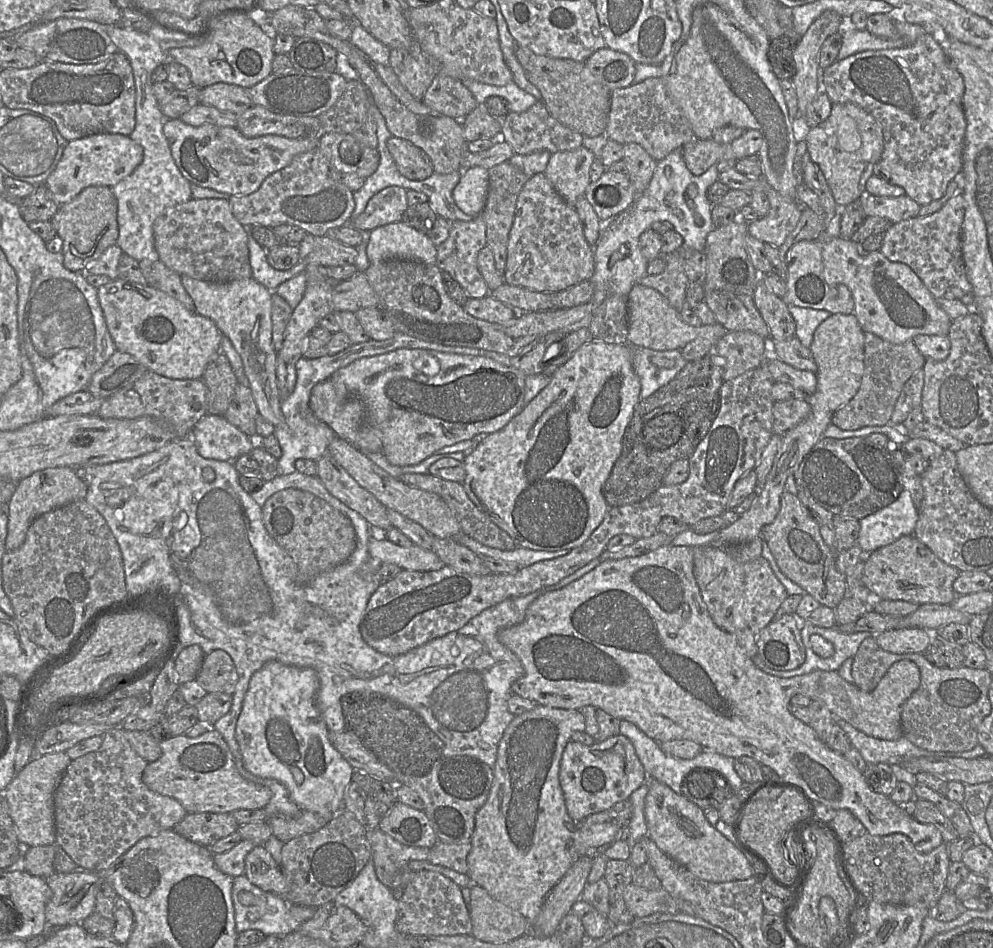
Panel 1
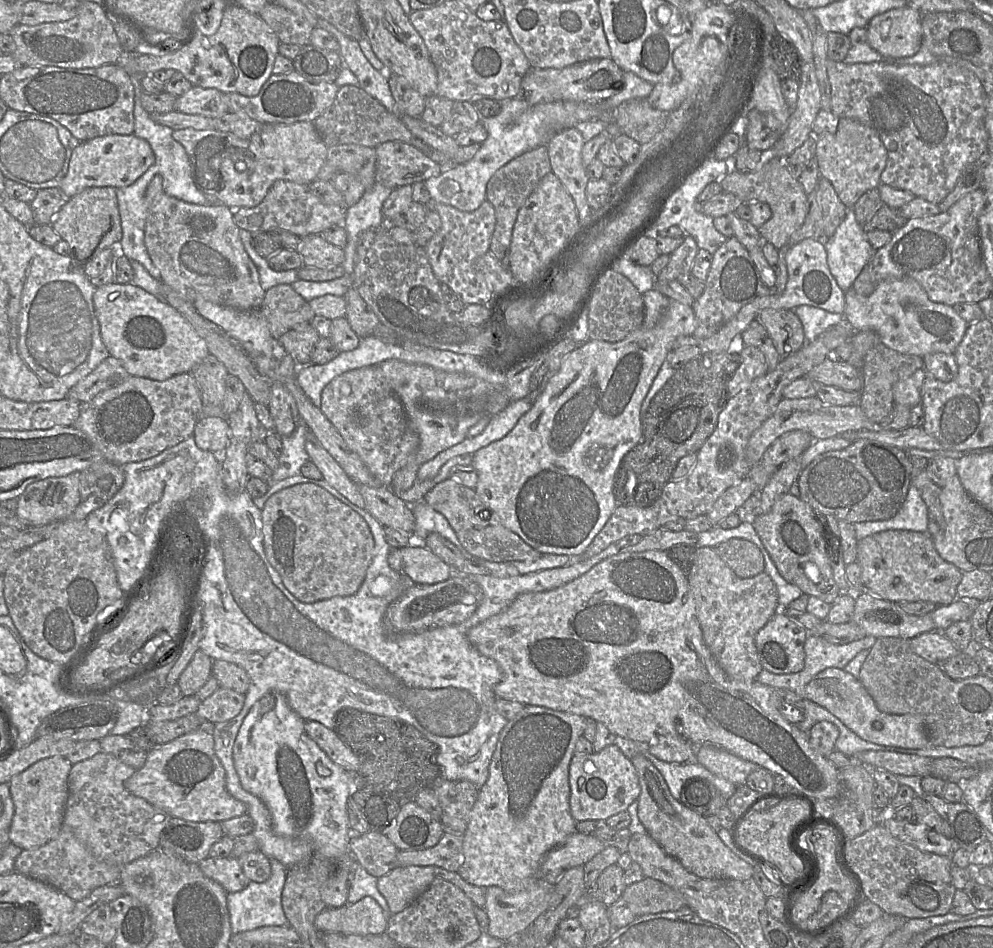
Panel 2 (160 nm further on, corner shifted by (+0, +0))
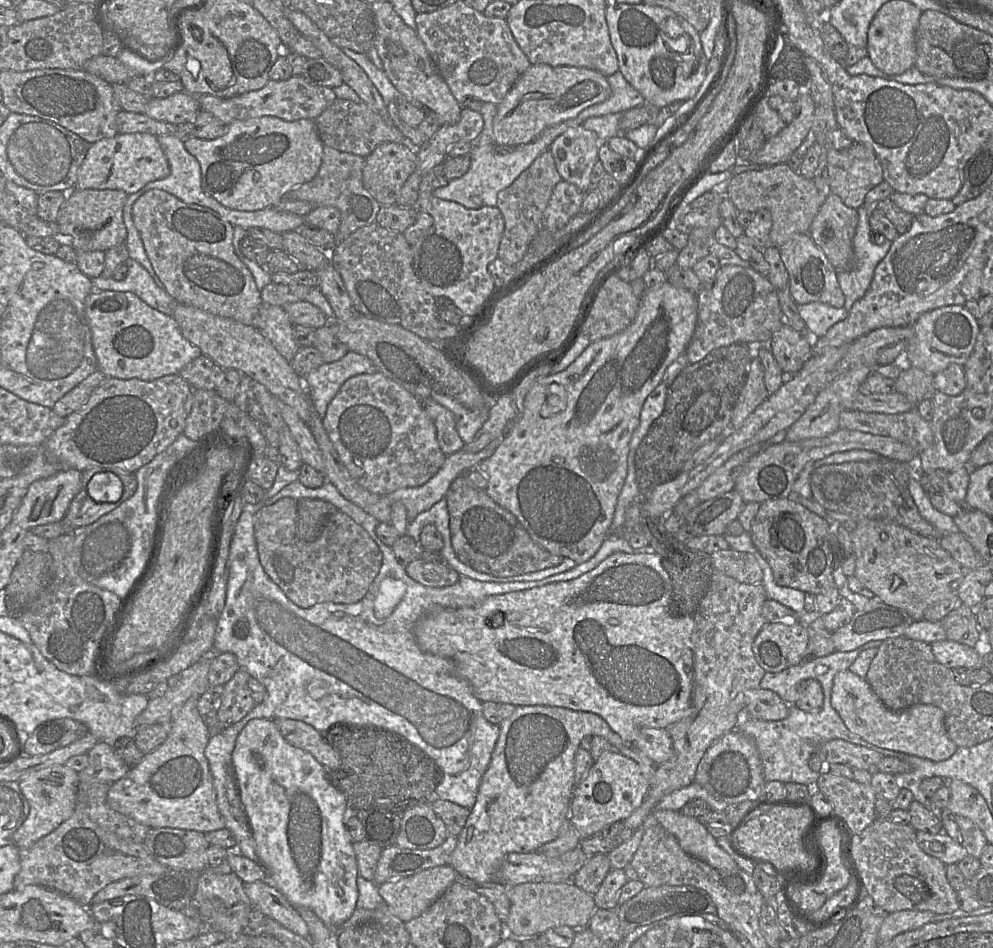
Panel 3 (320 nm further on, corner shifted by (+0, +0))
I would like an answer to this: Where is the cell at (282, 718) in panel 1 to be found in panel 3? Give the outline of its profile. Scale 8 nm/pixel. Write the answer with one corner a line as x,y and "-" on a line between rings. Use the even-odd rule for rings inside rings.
255,718
245,725
236,739
236,744
232,752
232,763
242,807
255,841
258,862
265,869
267,880
283,894
294,908
305,908
313,911
328,928
334,932
338,932
342,924
352,916
358,899
358,865
353,850
353,842
350,840
345,828
345,819
349,813
345,795
330,783
327,777
328,771
310,753
290,745
283,738
273,719

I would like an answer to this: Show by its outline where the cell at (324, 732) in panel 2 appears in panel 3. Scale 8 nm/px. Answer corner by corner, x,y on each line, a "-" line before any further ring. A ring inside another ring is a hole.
287,718
273,720
290,745
310,753
327,771
339,767
340,757
327,743
323,733
303,721

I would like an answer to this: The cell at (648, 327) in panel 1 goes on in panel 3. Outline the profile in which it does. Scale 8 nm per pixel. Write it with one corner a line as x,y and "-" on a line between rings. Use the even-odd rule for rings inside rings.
809,234
795,236
779,249
789,274
790,294
797,305
822,302
835,308
844,306
845,296
837,279
837,271

